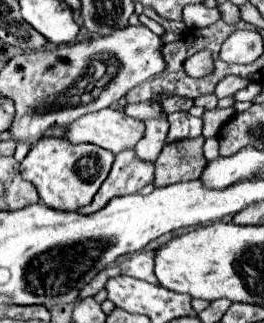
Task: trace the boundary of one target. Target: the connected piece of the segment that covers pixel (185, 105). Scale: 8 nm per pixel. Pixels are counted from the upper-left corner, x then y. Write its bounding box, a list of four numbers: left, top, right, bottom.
[160,96,192,114]

